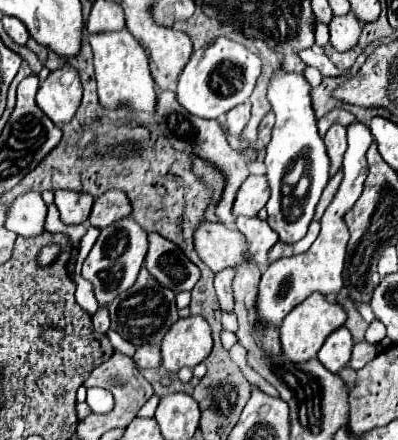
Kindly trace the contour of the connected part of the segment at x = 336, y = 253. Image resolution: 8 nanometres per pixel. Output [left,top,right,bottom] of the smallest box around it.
[257,120,373,326]

